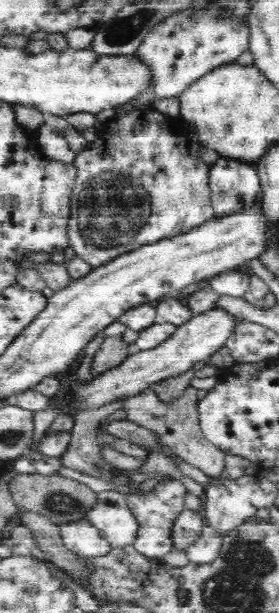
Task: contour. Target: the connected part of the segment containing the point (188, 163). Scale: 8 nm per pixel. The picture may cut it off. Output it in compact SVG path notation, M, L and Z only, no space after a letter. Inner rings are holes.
M124 103L116 105L116 107L110 111L110 115L105 120L104 125L98 123L98 127L100 127L99 134L89 134L89 141L84 143L84 149L76 154L73 160L77 176L71 195L71 218L69 219L68 237L71 247L75 251L75 255L78 258L82 258L85 262L88 262L94 268L102 267L122 254L138 250L139 247L162 241L162 239L170 239L177 235L188 233L188 231L195 230L203 226L204 223L208 223L215 218L211 204L211 189L209 186L211 167L208 166L206 162L198 160L198 158L194 158L194 156L188 154L189 138L186 123L184 123L180 117L169 118L163 115L163 113L156 110L152 103L128 109L128 111L126 111L124 107L120 107L119 109L118 107L121 104Z

